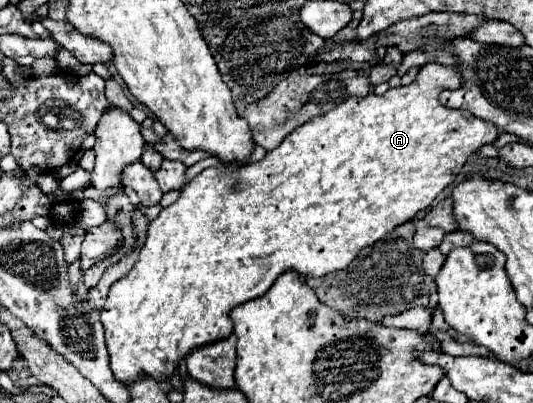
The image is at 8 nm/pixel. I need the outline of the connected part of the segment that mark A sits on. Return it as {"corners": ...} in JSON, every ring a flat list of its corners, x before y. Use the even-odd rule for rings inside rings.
{"corners":[[426,63,420,69,418,77,410,85,400,85,400,87,388,89,384,95,368,93,366,97,350,97,344,103,340,103,336,109,328,111,326,115,314,117,308,123,304,123,302,127,296,127,290,135,286,135,286,139,276,149,266,153,266,157,258,163,208,167,200,175,196,175,182,189,180,199,176,203,172,203,170,207,164,207,160,211,160,215,150,223,148,239,140,251,140,259,136,261,132,271,126,277,122,277,120,281,116,281,108,291,106,303,102,307,102,325,106,331,110,369,112,369,114,377,122,383,136,381,140,377,140,373,146,373,146,375,154,377,156,381,162,381,162,377,170,377,178,365,178,359,188,355,192,349,228,337,232,333,232,321,230,321,228,313,234,307,246,303,248,299,262,297,282,273,296,271,298,275,308,275,308,277,318,279,318,277,324,277,332,271,340,271,340,269,348,267,366,245,376,243,386,233,394,231,394,227,412,219,418,211,428,209,430,203,436,199,436,195,446,185,450,185,454,181,460,167,466,163,468,155,486,143,494,143,494,139,498,137,498,129,494,125,470,115,468,111,448,109,438,101,438,93,442,89,454,89,460,85,458,73,460,71,458,69,454,71,454,67,444,67,438,63]]}

